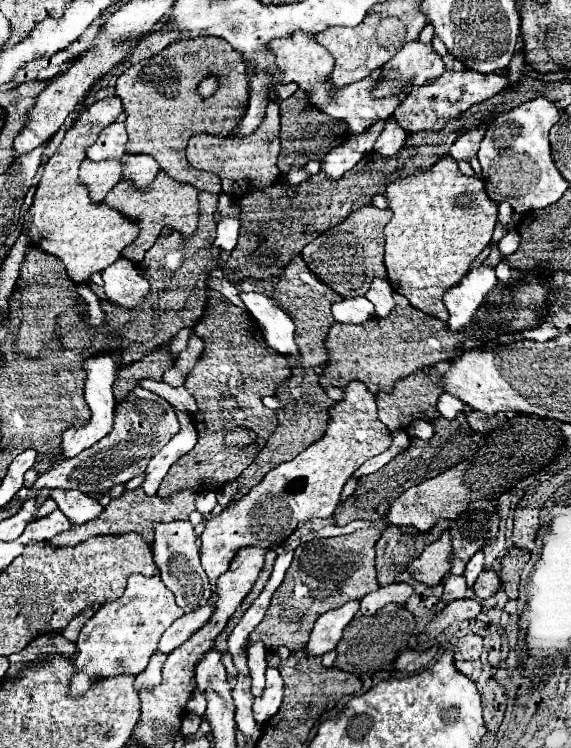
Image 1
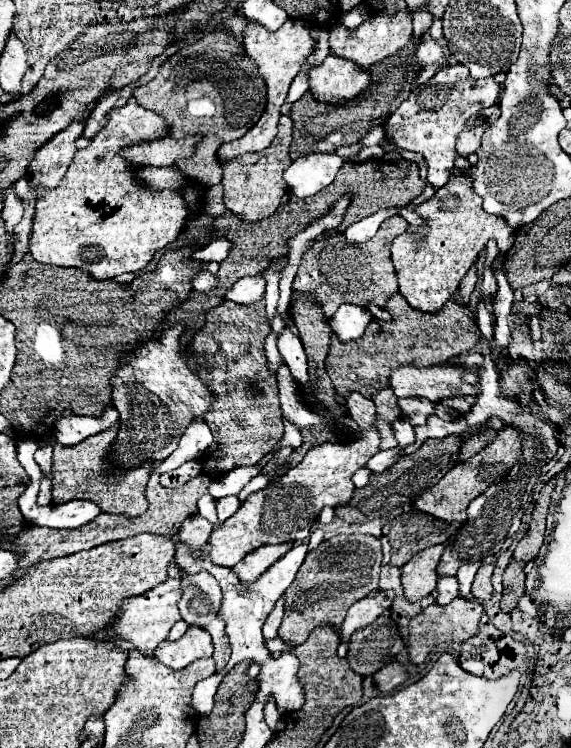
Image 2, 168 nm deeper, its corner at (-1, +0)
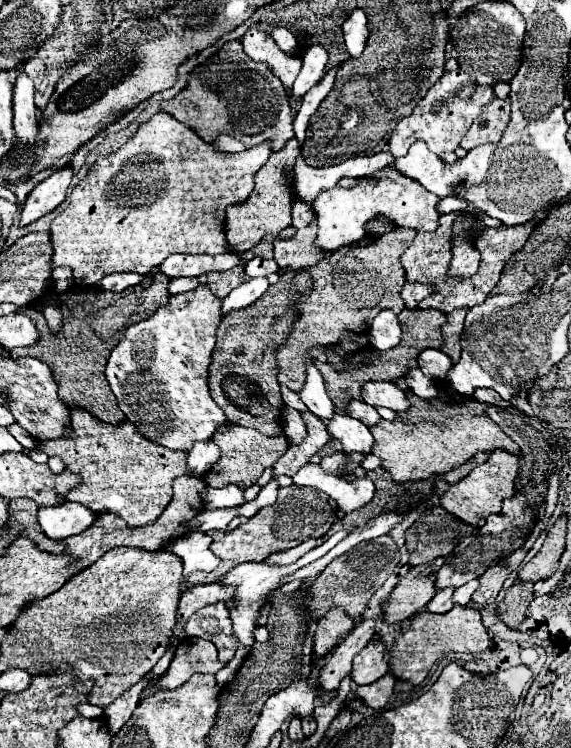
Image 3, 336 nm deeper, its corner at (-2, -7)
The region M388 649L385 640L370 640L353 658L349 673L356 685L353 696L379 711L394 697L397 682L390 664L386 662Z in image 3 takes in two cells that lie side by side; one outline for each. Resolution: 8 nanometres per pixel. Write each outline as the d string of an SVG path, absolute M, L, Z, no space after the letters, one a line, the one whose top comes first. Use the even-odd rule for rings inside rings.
M374 639L367 643L366 647L359 651L353 658L352 670L349 673L354 685L368 685L386 675L391 670L390 664L386 662L386 654L389 647L385 640Z
M388 670L386 675L374 681L374 683L354 687L353 696L364 701L365 705L381 711L394 697L396 682L397 677L395 677L394 672Z

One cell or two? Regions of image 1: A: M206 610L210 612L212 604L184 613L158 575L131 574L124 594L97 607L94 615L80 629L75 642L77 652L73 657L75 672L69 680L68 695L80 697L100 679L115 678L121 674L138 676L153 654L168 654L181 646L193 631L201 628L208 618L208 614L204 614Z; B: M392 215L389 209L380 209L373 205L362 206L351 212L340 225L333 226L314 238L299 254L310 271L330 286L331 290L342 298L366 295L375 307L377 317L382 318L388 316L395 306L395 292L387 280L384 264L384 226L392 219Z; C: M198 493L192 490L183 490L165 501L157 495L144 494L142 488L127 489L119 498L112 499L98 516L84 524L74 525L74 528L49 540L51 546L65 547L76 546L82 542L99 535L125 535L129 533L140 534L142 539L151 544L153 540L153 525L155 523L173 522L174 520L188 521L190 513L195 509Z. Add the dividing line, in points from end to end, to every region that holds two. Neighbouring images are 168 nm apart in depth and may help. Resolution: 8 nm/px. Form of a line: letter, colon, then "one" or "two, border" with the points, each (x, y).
A: two, border (184, 613), (161, 634), (155, 652)
B: two, border (386, 279), (376, 276), (371, 281), (366, 294)
C: one

